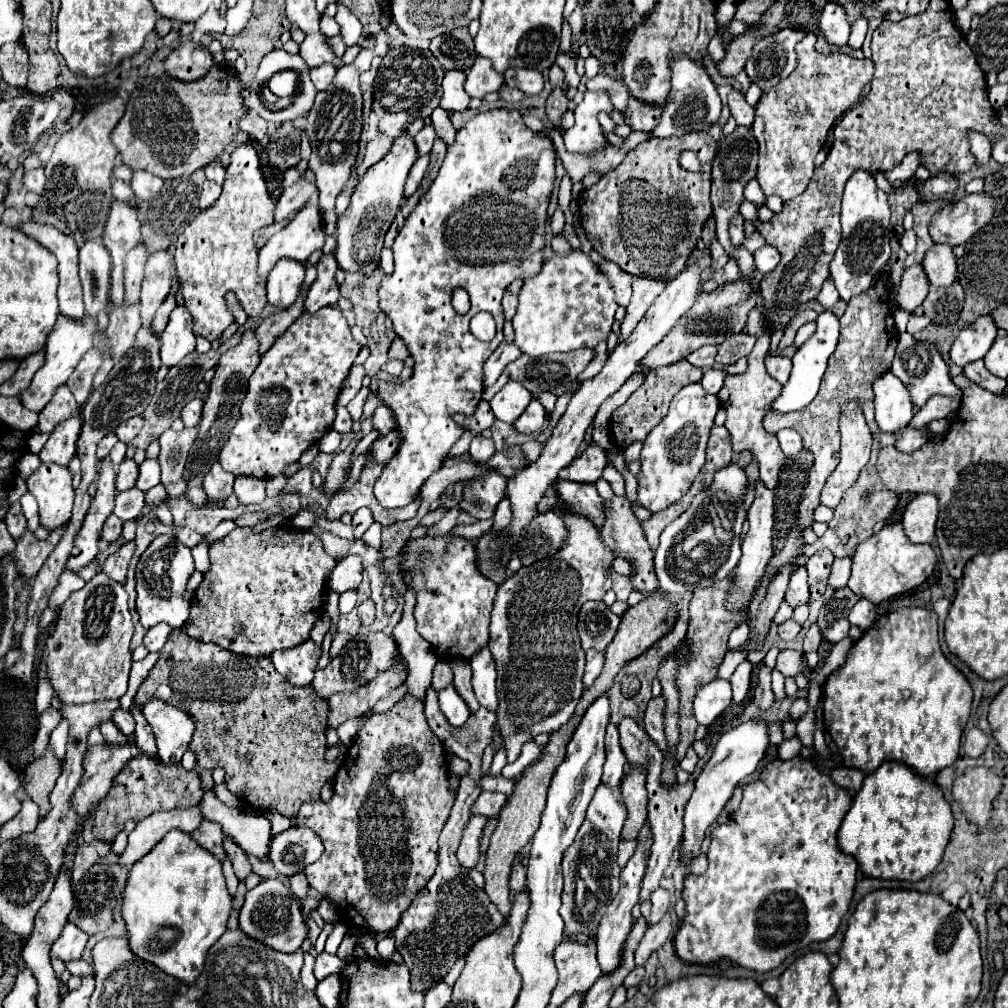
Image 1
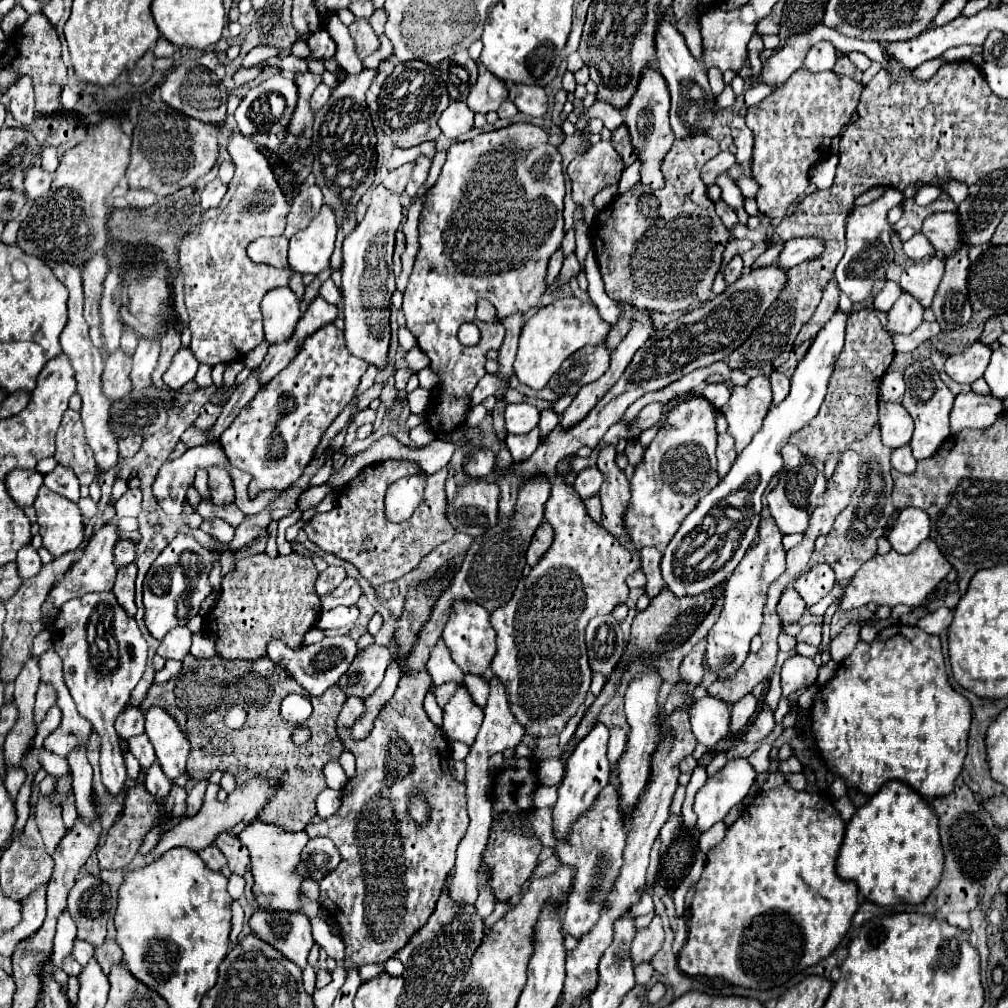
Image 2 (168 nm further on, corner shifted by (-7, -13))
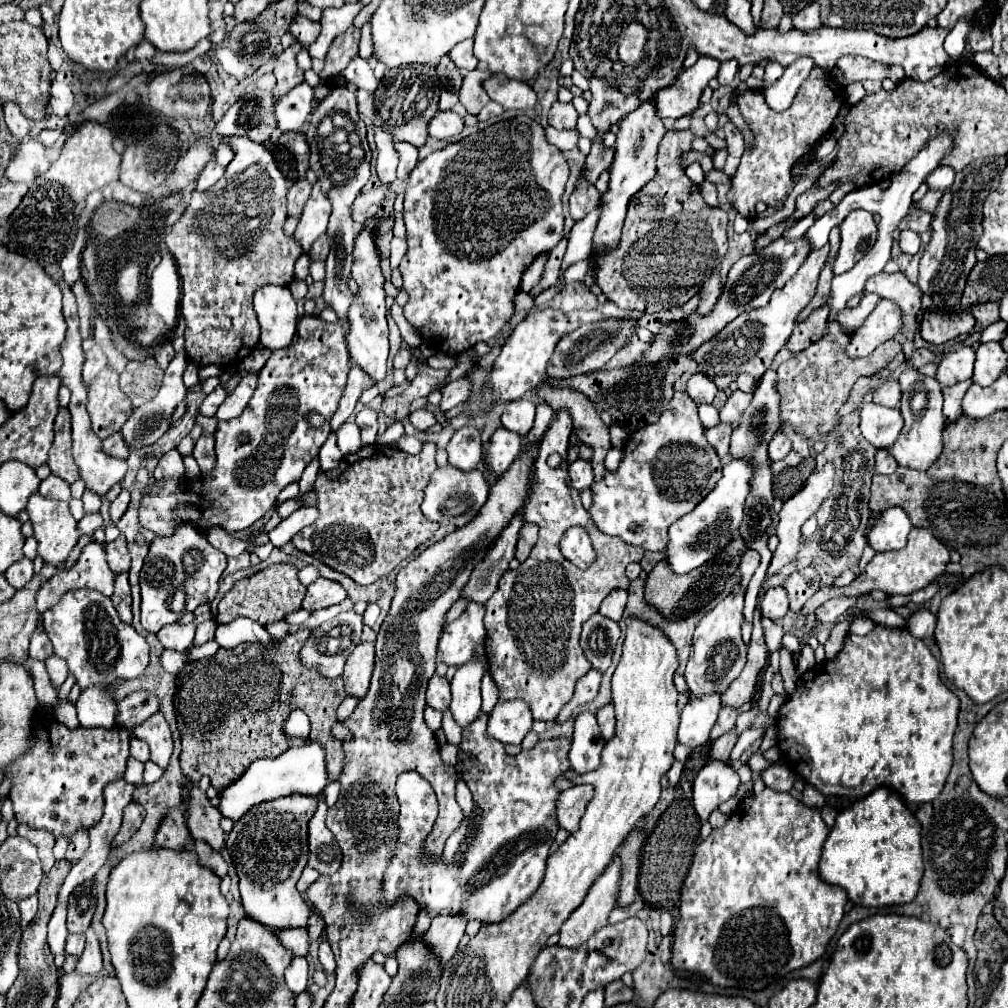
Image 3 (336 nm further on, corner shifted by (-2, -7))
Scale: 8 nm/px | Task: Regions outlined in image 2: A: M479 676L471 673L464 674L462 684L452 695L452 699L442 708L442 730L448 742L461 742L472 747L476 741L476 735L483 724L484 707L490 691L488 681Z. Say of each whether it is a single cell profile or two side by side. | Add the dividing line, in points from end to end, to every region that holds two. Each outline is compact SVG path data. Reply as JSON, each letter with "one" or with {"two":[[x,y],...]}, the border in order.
{"A":{"two":[[461,684],[470,698],[483,708]]}}

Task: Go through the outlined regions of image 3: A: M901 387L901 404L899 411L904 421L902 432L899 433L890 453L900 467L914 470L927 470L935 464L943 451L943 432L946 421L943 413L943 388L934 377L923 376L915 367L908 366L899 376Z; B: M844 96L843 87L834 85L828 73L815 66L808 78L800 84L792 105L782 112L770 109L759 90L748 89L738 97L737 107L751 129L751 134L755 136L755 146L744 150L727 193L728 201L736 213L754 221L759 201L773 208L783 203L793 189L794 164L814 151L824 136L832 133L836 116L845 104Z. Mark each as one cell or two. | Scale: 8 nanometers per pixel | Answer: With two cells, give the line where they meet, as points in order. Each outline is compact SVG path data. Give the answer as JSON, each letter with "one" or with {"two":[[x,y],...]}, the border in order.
{"A":"one","B":"one"}

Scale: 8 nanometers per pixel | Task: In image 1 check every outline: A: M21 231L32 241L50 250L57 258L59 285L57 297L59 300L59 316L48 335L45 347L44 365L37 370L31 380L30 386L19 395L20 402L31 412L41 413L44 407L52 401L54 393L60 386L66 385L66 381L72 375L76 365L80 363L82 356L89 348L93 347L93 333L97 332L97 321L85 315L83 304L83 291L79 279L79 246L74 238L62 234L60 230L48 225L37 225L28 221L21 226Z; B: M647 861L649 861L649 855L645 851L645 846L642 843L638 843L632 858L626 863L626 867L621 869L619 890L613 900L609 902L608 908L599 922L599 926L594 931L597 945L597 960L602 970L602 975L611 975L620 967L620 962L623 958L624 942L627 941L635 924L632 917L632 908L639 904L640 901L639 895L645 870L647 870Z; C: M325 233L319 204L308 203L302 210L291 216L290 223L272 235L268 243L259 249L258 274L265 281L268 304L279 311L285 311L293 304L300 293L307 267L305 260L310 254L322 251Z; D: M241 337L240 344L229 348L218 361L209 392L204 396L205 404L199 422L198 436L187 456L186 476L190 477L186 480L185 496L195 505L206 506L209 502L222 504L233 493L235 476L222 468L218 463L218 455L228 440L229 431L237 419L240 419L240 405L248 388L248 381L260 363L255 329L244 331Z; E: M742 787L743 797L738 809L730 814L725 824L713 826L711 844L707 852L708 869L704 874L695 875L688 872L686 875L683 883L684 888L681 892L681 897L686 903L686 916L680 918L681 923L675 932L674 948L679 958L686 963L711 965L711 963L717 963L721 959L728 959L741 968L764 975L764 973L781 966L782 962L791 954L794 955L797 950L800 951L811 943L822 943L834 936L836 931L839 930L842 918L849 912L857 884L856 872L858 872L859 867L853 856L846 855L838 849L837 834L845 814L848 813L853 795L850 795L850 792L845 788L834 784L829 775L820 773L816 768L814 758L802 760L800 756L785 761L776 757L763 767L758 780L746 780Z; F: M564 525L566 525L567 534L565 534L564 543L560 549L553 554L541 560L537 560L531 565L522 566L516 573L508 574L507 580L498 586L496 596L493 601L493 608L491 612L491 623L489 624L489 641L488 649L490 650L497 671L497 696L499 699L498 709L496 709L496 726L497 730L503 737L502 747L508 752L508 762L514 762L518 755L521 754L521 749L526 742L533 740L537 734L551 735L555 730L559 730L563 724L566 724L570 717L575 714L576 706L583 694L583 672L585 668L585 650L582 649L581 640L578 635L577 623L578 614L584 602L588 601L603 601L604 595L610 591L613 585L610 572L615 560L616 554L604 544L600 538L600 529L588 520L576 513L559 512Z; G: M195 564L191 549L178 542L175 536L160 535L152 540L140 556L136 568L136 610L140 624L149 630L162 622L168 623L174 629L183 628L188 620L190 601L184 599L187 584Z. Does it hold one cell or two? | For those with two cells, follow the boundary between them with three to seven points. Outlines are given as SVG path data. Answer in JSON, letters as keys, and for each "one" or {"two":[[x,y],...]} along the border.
{"A":{"two":[[59,315],[63,314],[73,320],[81,320],[85,315]]},"B":"one","C":{"two":[[304,263],[290,258],[282,258],[271,268],[267,274],[266,281]]},"D":{"two":[[217,461],[203,475],[202,487],[210,501]]},"E":"one","F":"one","G":"one"}

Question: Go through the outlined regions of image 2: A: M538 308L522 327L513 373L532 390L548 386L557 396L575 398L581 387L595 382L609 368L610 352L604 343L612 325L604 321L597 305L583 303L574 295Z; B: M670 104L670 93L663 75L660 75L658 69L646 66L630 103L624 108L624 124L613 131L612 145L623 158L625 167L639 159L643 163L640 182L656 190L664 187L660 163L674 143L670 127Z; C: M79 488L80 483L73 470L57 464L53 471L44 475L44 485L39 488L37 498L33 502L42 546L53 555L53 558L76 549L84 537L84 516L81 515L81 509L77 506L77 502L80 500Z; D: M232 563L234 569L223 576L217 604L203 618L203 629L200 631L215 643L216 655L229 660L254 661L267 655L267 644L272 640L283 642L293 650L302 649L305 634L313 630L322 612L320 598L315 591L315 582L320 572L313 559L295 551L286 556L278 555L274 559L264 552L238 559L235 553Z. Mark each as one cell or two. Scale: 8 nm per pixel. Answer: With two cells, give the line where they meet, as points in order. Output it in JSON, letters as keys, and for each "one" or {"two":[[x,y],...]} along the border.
{"A":{"two":[[603,344],[582,346],[573,352],[548,379],[547,385]]},"B":{"two":[[623,124],[627,127],[631,145],[638,158]]},"C":{"two":[[44,484],[56,493],[76,502]]},"D":"one"}

